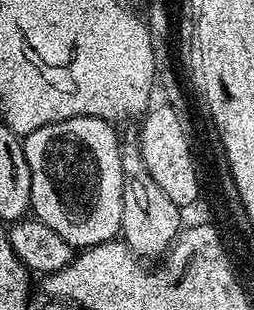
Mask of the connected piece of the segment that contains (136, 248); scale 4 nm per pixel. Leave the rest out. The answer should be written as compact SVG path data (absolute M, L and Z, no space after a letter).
M124 141L121 146L121 172L123 173L123 191L121 192L121 238L140 259L162 259L171 249L171 243L179 234L181 207L173 204L157 180L145 168L145 160L139 151L138 141Z

